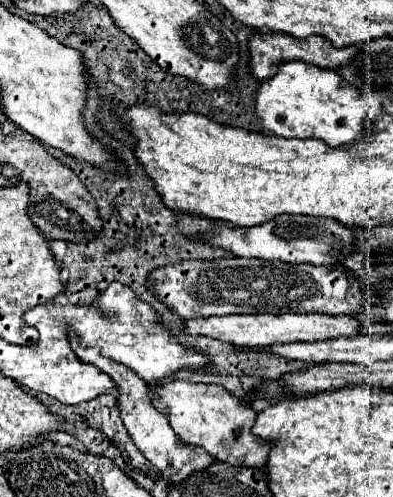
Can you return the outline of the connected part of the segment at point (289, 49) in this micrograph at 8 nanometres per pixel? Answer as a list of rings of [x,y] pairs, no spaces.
[[[262,33],[262,35],[254,35],[248,43],[248,51],[250,51],[250,71],[258,81],[270,79],[274,77],[276,69],[280,63],[284,61],[304,61],[322,69],[338,69],[342,67],[342,63],[346,63],[346,59],[354,57],[354,51],[358,51],[356,47],[346,47],[346,49],[338,49],[334,47],[326,37],[306,37],[306,39],[298,39],[286,33]]]

